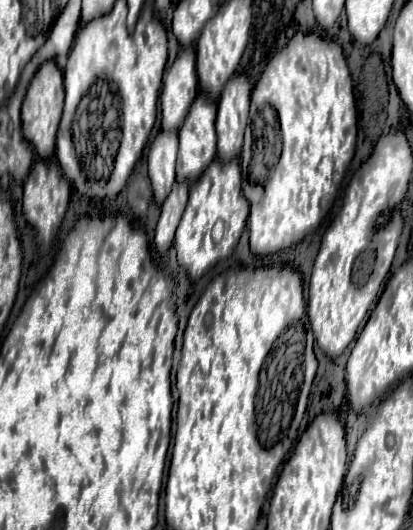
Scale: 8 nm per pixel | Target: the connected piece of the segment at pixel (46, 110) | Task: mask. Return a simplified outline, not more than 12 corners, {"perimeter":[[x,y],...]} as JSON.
{"perimeter":[[45,61],[33,75],[21,121],[39,157],[53,157],[63,73]]}

